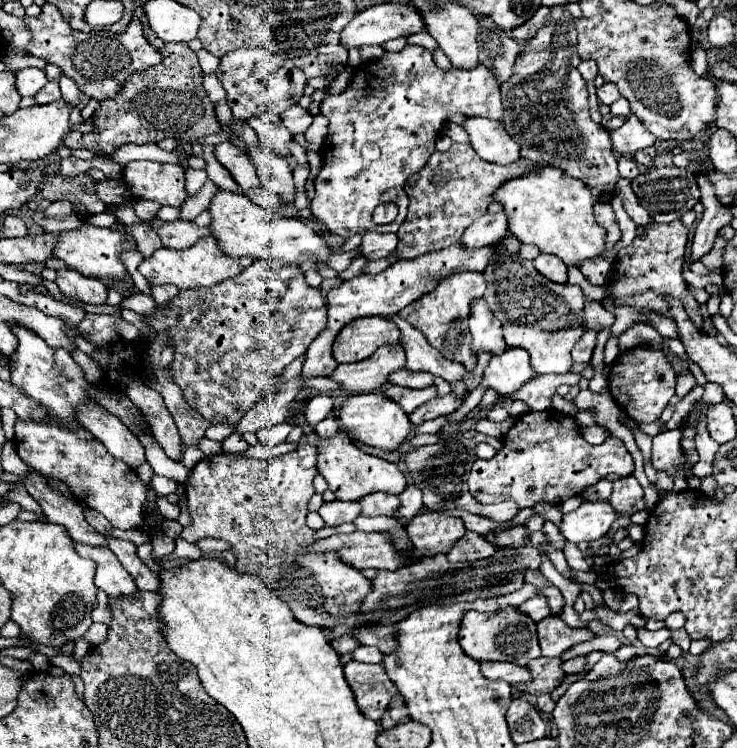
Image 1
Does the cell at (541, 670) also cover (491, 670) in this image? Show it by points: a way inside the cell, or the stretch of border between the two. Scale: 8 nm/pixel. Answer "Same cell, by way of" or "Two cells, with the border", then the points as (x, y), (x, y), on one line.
Two cells, with the border (516, 686), (517, 684), (531, 683), (531, 673), (528, 666)

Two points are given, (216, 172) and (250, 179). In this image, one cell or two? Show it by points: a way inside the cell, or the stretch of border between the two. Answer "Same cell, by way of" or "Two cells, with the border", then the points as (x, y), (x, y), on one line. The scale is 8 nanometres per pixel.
Two cells, with the border (213, 146), (214, 157), (216, 157), (216, 159), (232, 174), (232, 177), (234, 177), (235, 182), (241, 187), (242, 191)

